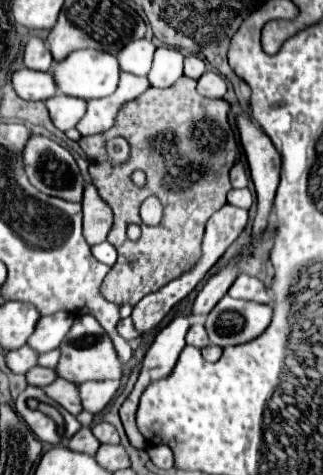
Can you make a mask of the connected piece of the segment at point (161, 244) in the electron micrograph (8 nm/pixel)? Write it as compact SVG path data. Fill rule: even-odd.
M181 76L173 86L161 90L161 88L147 88L141 96L125 102L121 106L121 112L117 112L117 120L109 132L93 134L93 136L83 136L79 138L81 150L89 156L89 176L93 186L97 188L101 200L113 210L113 228L109 230L107 242L111 242L119 254L117 262L111 266L109 274L105 276L101 284L101 294L109 302L117 302L119 306L131 304L135 306L143 296L157 292L163 288L167 282L175 280L177 276L185 274L189 268L197 264L201 258L201 240L205 232L205 222L227 202L225 196L231 190L229 182L229 170L239 158L239 148L235 142L235 134L231 132L231 126L227 122L227 112L229 104L221 98L205 98L197 94L195 90L197 82L193 78ZM123 136L129 142L131 154L127 162L117 164L105 154L105 142L107 138ZM135 170L143 170L147 174L147 184L141 188L133 184L131 174ZM157 196L163 204L163 220L157 226L147 226L139 218L139 206L143 204L145 198ZM129 224L139 224L141 226L141 238L137 242L131 242L127 238L127 226Z

